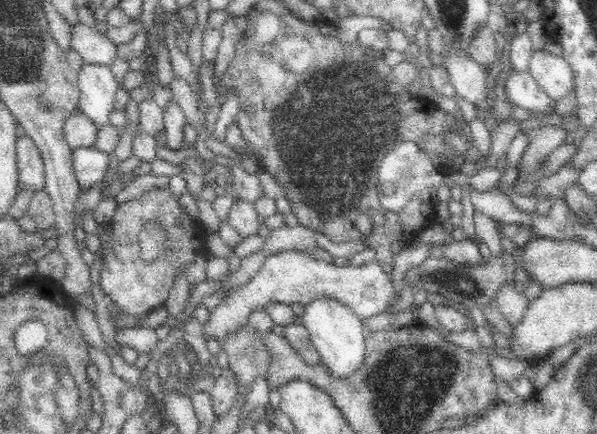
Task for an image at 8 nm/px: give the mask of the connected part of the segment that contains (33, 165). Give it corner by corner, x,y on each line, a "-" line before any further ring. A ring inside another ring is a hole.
29,135
22,136
16,144
20,190
44,190
44,162
39,148

